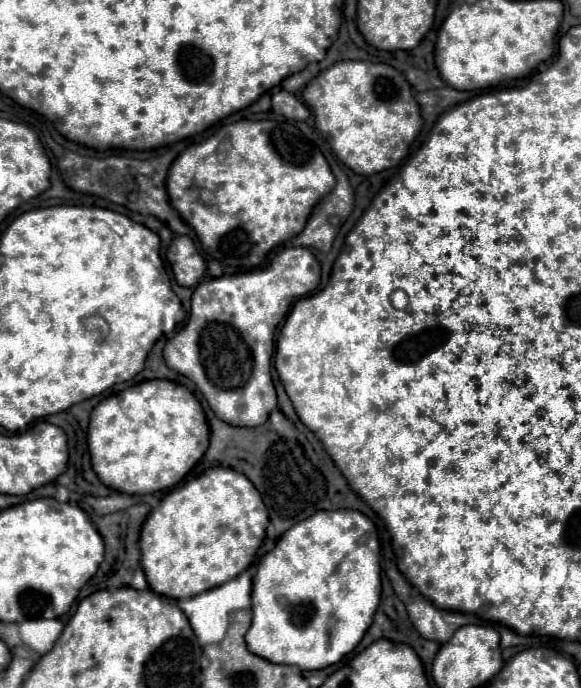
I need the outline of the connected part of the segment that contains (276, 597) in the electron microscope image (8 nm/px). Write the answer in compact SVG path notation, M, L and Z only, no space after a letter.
M340 509L340 511L318 511L312 517L308 517L306 521L300 521L298 525L294 525L292 529L288 529L278 545L269 553L266 553L258 565L258 573L254 575L254 587L252 587L252 627L246 633L246 643L248 649L262 657L268 659L272 663L280 663L280 665L296 665L302 671L316 671L316 669L324 669L332 663L338 663L344 655L348 655L364 637L366 629L372 623L374 611L380 603L380 545L378 545L378 537L376 537L376 529L372 525L372 521L362 515L360 511L352 511L352 509Z

